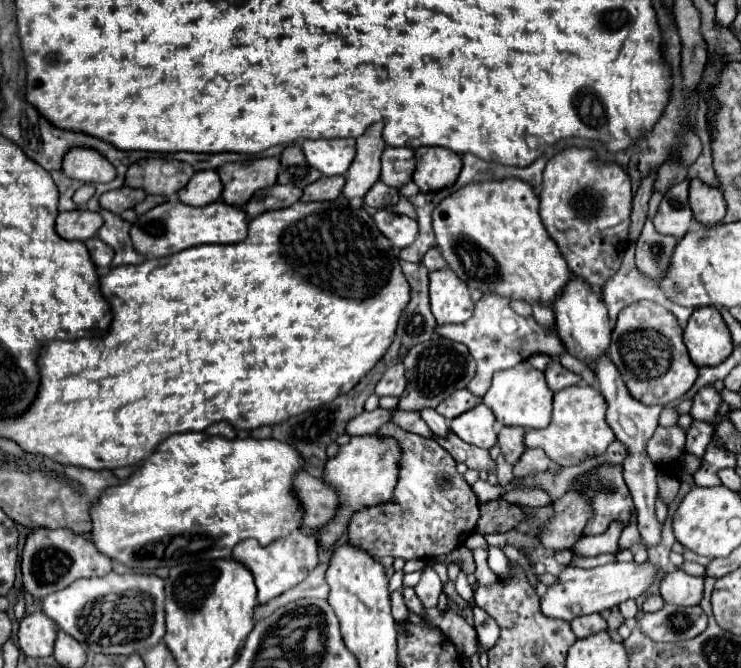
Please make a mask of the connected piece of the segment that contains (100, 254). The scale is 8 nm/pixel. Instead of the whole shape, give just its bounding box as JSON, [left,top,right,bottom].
[85,236,113,268]

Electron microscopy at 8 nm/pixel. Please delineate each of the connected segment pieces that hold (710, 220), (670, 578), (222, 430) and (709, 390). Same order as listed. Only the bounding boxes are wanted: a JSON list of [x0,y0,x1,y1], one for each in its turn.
[[689,178,725,226],[659,568,703,606],[205,422,237,438],[691,384,721,422]]

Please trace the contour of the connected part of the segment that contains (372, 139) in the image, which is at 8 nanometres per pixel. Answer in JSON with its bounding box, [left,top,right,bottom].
[343,122,385,198]

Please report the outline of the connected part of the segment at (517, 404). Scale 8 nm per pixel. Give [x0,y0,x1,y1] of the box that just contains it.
[483,362,553,428]

